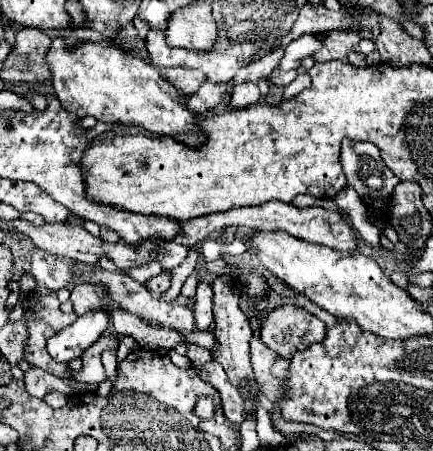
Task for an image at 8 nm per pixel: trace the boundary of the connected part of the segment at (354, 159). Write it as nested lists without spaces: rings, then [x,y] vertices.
[[[344,140],[342,142],[342,168],[344,168],[344,174],[348,178],[348,186],[352,186],[360,198],[370,206],[374,204],[374,200],[378,198],[386,198],[390,200],[392,192],[394,192],[394,186],[400,182],[392,170],[384,164],[384,160],[380,158],[380,150],[374,146],[374,144],[368,144],[368,142],[358,142],[354,144],[352,140]]]

